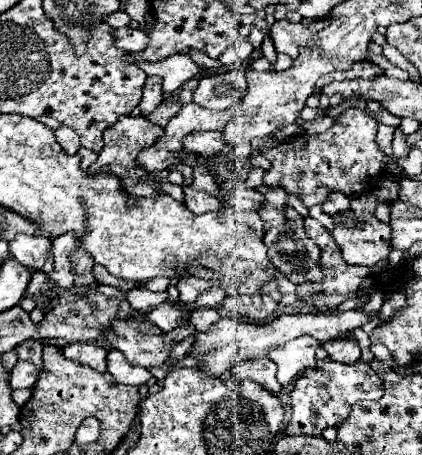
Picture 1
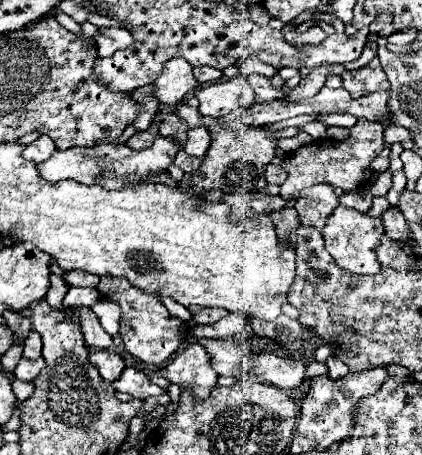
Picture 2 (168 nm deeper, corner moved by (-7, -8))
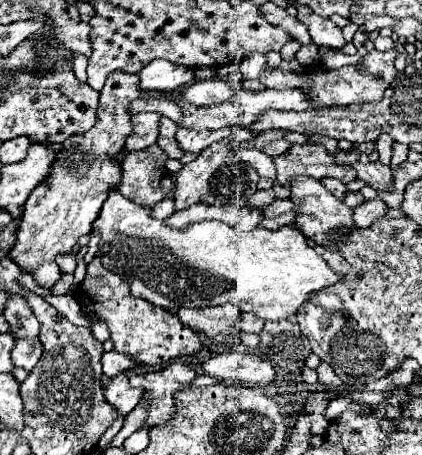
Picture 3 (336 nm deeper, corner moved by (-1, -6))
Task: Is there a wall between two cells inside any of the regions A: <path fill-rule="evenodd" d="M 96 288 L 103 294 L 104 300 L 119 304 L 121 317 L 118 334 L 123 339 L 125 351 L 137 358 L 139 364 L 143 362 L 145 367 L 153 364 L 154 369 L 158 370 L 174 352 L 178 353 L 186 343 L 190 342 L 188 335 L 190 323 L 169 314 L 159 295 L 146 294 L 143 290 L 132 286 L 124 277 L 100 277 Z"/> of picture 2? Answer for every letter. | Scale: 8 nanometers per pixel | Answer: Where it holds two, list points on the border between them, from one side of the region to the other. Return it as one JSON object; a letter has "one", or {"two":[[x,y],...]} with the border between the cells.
{"A":"one"}

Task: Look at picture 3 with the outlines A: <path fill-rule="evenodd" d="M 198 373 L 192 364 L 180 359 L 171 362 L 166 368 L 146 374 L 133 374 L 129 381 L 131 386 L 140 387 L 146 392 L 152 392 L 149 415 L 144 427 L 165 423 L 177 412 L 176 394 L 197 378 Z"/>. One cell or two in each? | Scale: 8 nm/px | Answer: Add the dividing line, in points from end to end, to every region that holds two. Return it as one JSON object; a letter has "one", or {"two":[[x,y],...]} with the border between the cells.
{"A":"one"}

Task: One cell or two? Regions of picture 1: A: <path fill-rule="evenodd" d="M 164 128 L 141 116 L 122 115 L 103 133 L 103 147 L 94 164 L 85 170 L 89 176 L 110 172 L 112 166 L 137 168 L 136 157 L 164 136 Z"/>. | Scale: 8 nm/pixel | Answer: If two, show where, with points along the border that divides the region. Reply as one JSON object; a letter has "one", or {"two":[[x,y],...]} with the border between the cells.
{"A":"one"}

